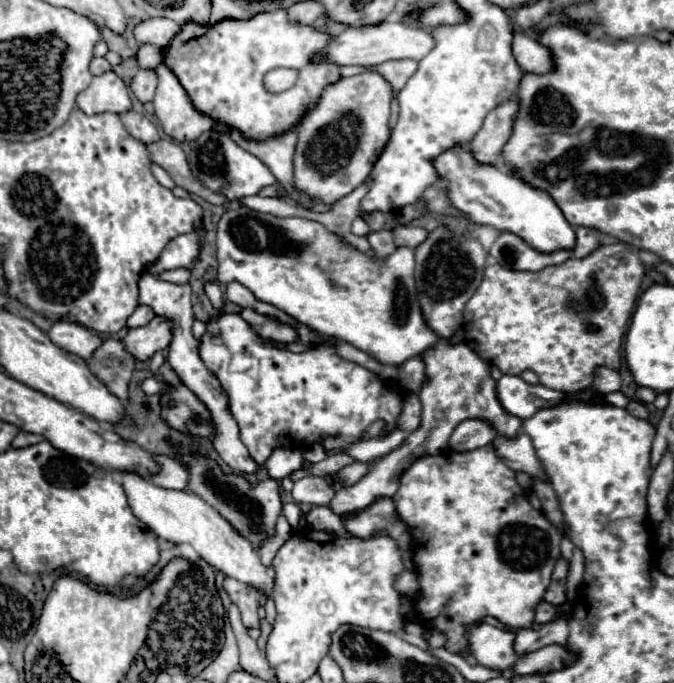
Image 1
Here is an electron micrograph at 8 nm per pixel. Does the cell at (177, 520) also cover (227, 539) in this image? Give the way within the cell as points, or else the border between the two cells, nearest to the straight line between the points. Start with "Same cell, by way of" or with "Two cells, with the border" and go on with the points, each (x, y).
Same cell, by way of (205, 525)

